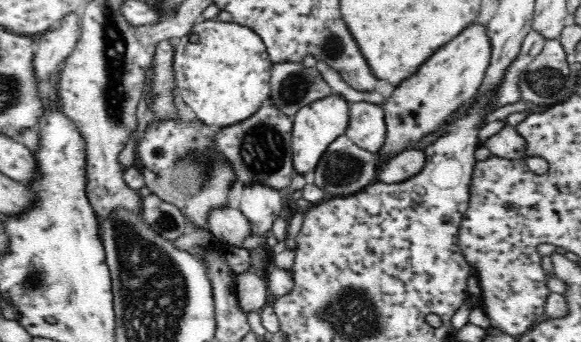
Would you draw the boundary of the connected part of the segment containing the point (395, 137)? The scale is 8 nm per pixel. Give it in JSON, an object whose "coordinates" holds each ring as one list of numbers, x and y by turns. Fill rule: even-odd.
{"coordinates":[[470,25,454,41,438,49,418,71,396,85,391,95,380,103,386,122,386,139,376,153,377,167,382,169,393,157,433,134,446,120,470,104,484,80,490,61,490,40,486,27]]}

